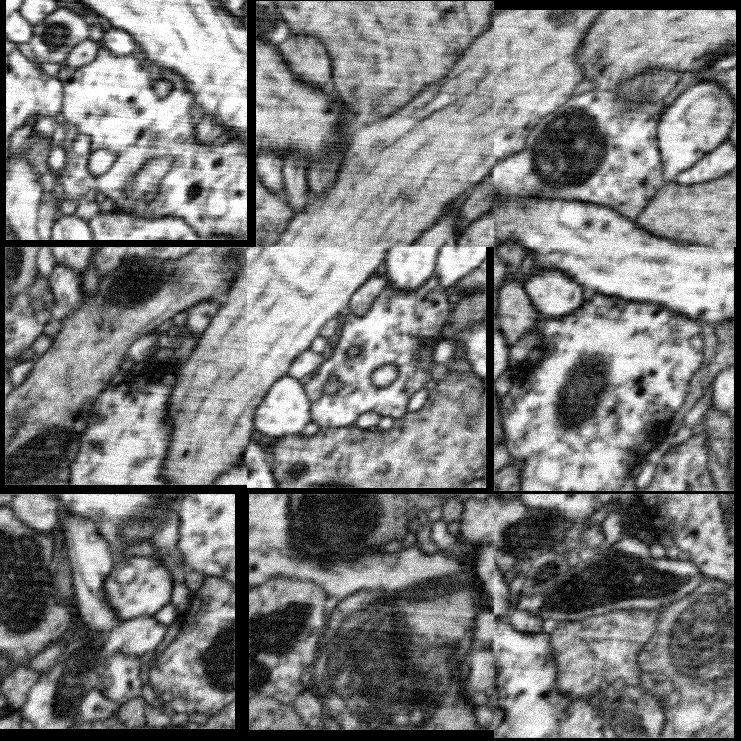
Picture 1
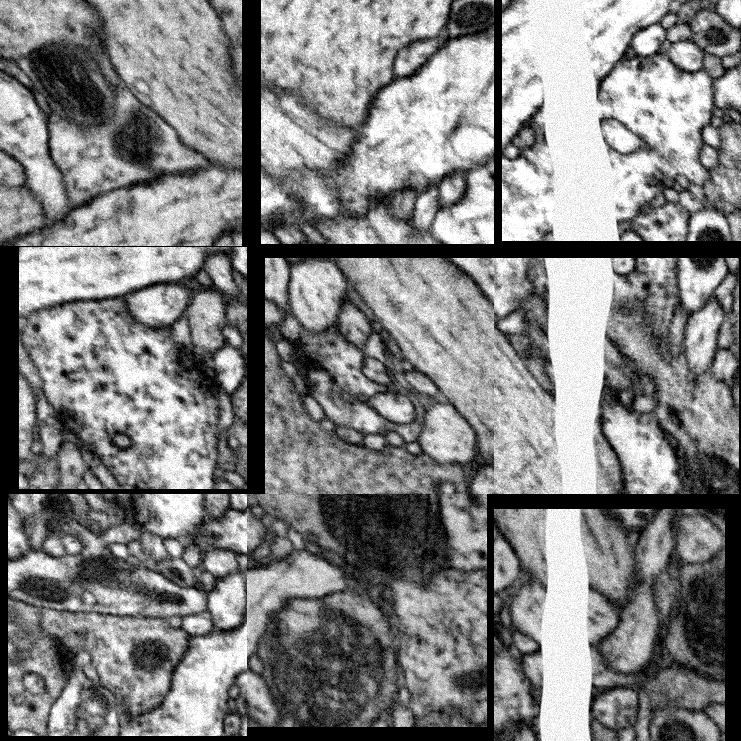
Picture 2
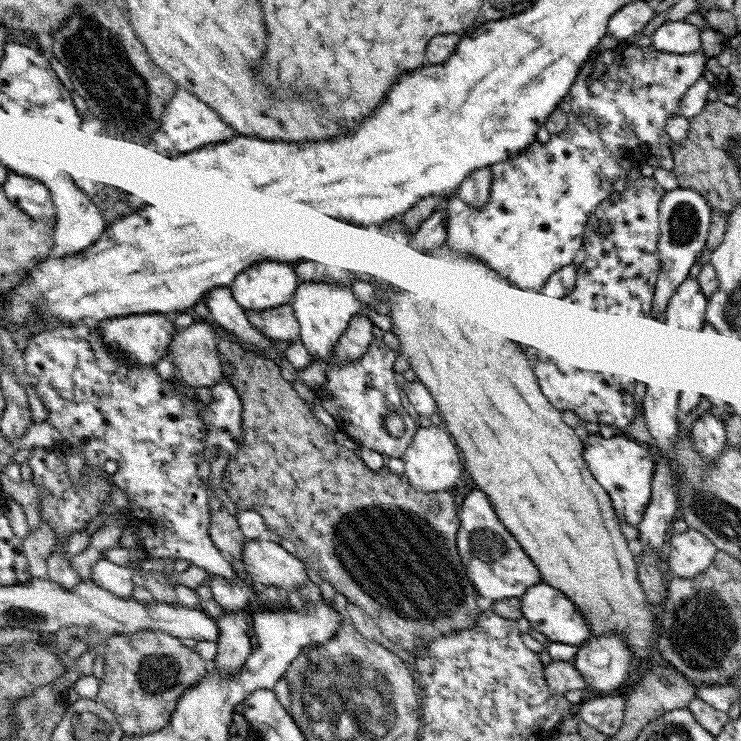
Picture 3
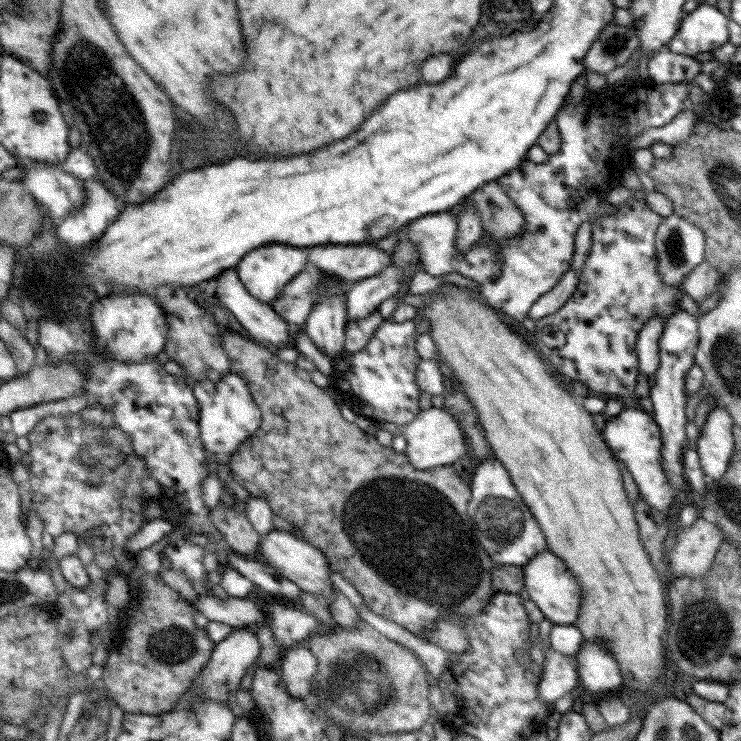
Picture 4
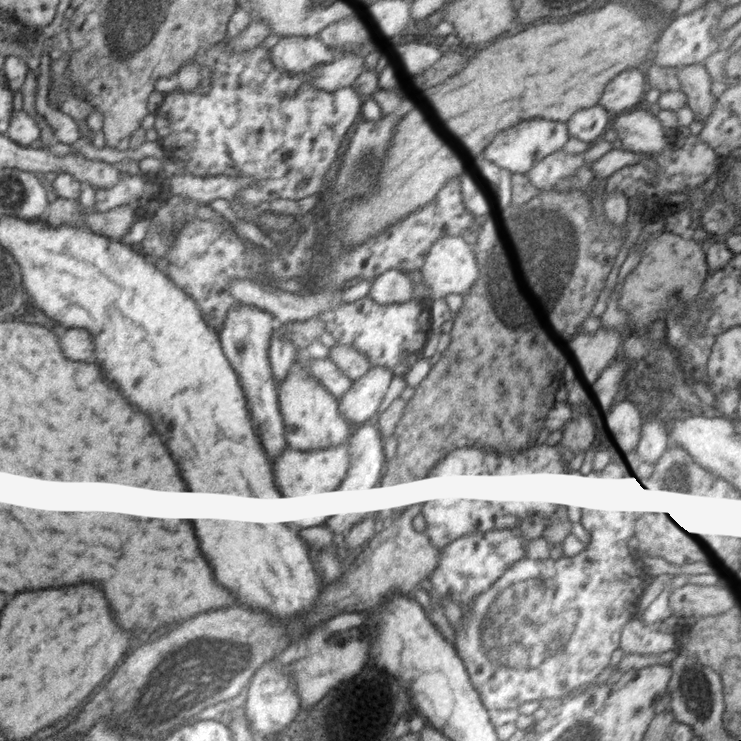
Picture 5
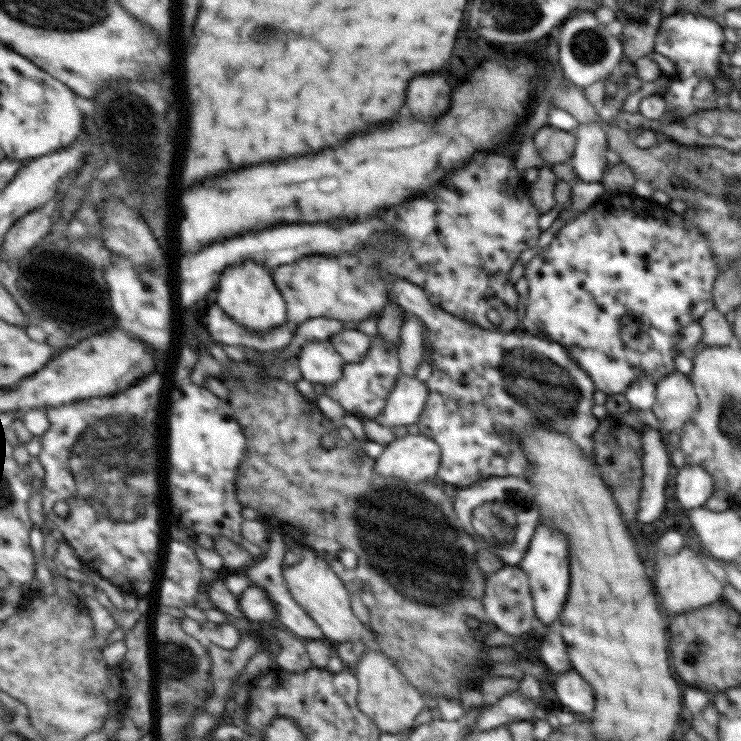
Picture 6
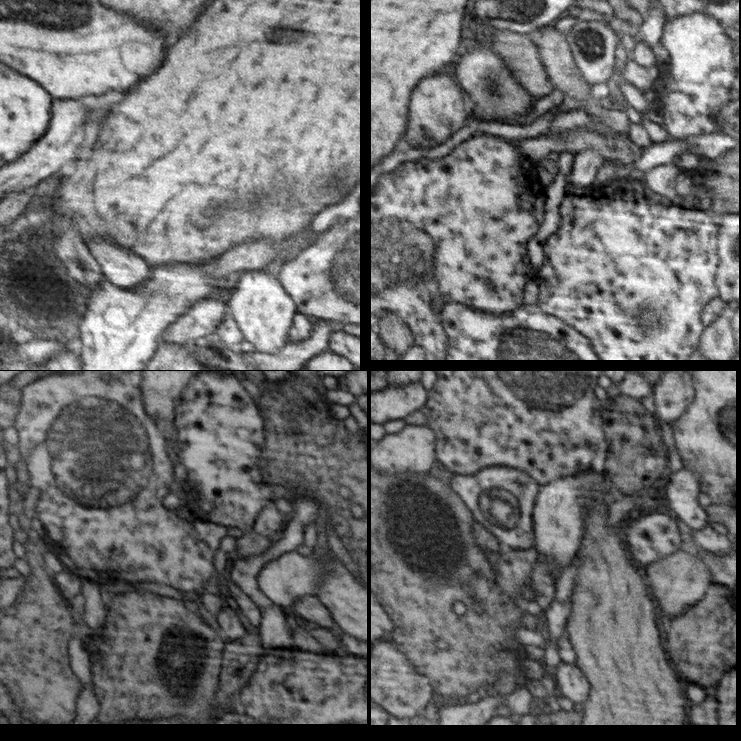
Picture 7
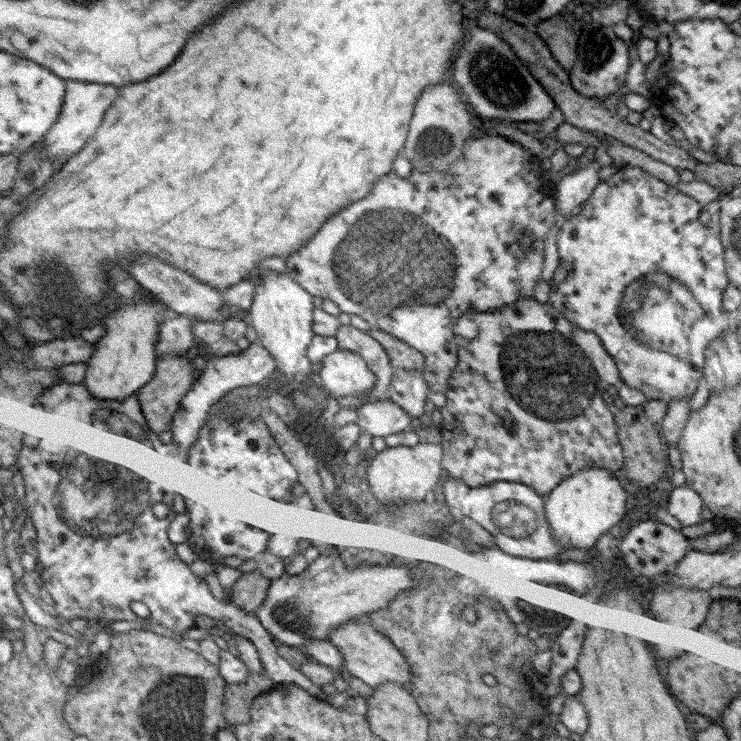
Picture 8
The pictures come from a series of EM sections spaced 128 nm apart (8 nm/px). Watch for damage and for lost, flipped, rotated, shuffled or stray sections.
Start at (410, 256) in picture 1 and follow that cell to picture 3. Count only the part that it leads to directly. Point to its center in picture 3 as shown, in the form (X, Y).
(325, 311)

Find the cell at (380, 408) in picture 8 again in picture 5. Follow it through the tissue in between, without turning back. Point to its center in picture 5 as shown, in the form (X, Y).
(390, 285)

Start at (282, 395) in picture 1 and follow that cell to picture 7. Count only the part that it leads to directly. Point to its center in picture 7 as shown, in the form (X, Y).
(412, 451)

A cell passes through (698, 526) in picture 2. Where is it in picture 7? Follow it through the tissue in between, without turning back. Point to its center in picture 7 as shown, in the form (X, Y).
(679, 580)

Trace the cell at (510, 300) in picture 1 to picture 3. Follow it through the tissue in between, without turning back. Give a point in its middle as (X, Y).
(195, 350)

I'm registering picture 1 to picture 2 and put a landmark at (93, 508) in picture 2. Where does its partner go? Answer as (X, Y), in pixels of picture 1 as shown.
(628, 507)

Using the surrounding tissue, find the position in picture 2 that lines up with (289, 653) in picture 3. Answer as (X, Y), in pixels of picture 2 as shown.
(269, 622)

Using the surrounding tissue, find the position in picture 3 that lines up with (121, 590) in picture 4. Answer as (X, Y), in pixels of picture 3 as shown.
(114, 611)

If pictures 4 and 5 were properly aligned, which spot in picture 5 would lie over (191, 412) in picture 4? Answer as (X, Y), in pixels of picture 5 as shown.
(458, 543)

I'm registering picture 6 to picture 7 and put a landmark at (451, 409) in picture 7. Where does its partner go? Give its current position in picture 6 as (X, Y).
(449, 426)

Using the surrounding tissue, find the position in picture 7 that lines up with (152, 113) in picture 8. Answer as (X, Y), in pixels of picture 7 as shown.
(135, 127)

